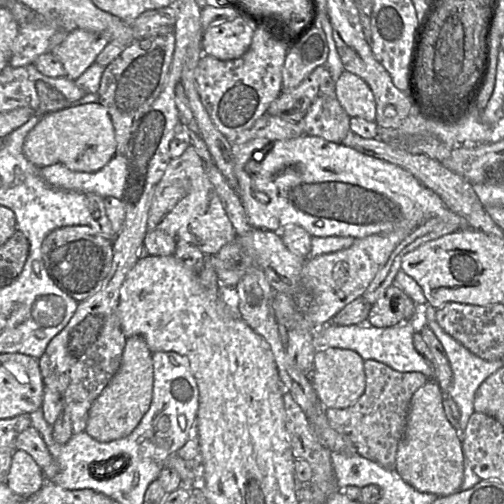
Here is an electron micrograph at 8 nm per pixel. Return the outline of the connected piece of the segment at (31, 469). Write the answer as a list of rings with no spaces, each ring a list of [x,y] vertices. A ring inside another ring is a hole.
[[[14,450],[6,486],[15,494],[29,497],[46,483],[41,468],[26,452]]]

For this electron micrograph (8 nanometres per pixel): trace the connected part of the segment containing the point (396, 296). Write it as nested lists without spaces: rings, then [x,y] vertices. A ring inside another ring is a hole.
[[[394,283],[371,305],[365,324],[372,327],[393,327],[409,321],[415,314],[414,301]]]

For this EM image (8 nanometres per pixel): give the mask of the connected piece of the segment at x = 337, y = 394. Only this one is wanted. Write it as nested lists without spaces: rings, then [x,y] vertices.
[[[334,347],[317,349],[311,381],[320,402],[326,409],[350,407],[365,391],[364,360],[356,352],[348,349]]]

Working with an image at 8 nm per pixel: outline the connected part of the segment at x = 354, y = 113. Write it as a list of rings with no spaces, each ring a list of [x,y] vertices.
[[[344,71],[335,82],[336,98],[350,116],[375,122],[376,102],[368,84],[357,75]]]

